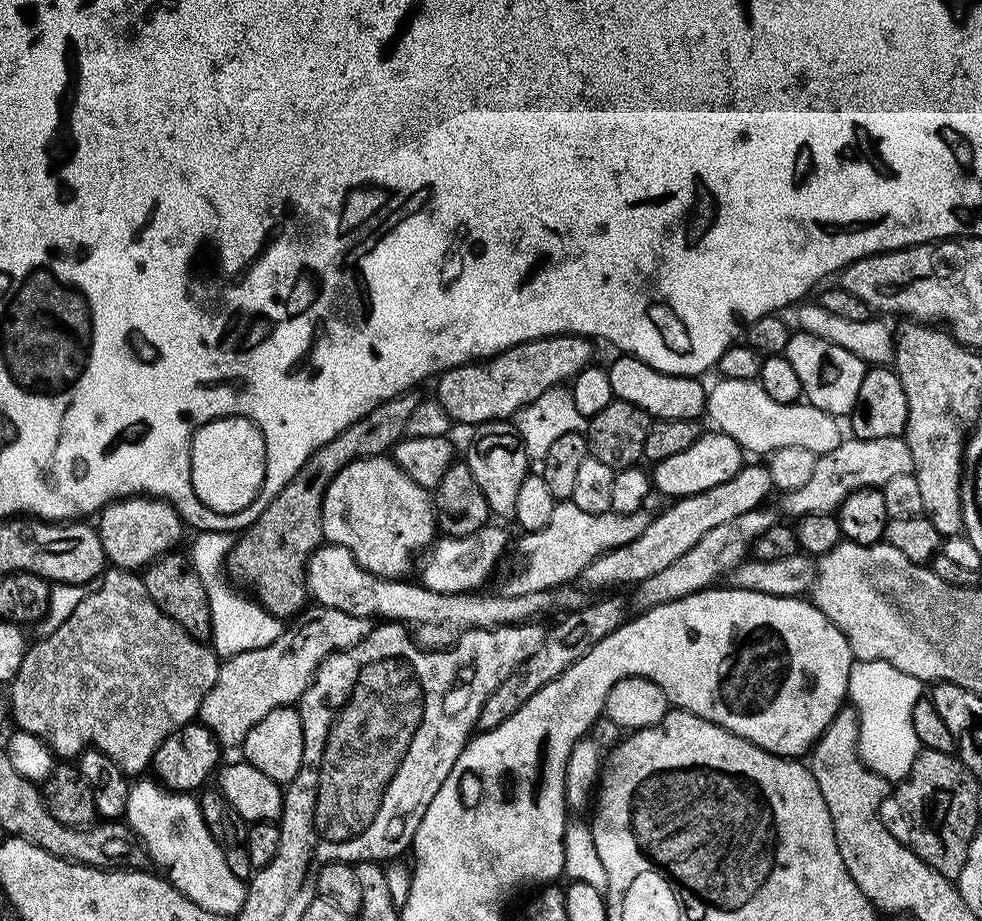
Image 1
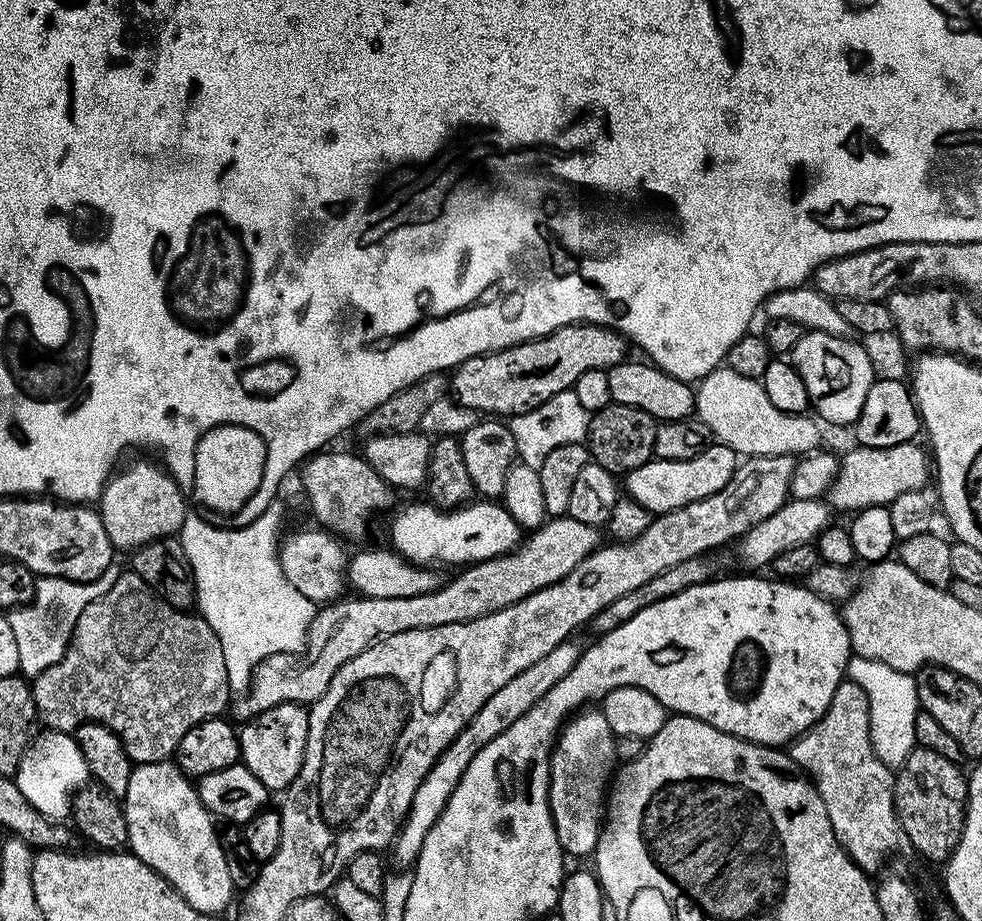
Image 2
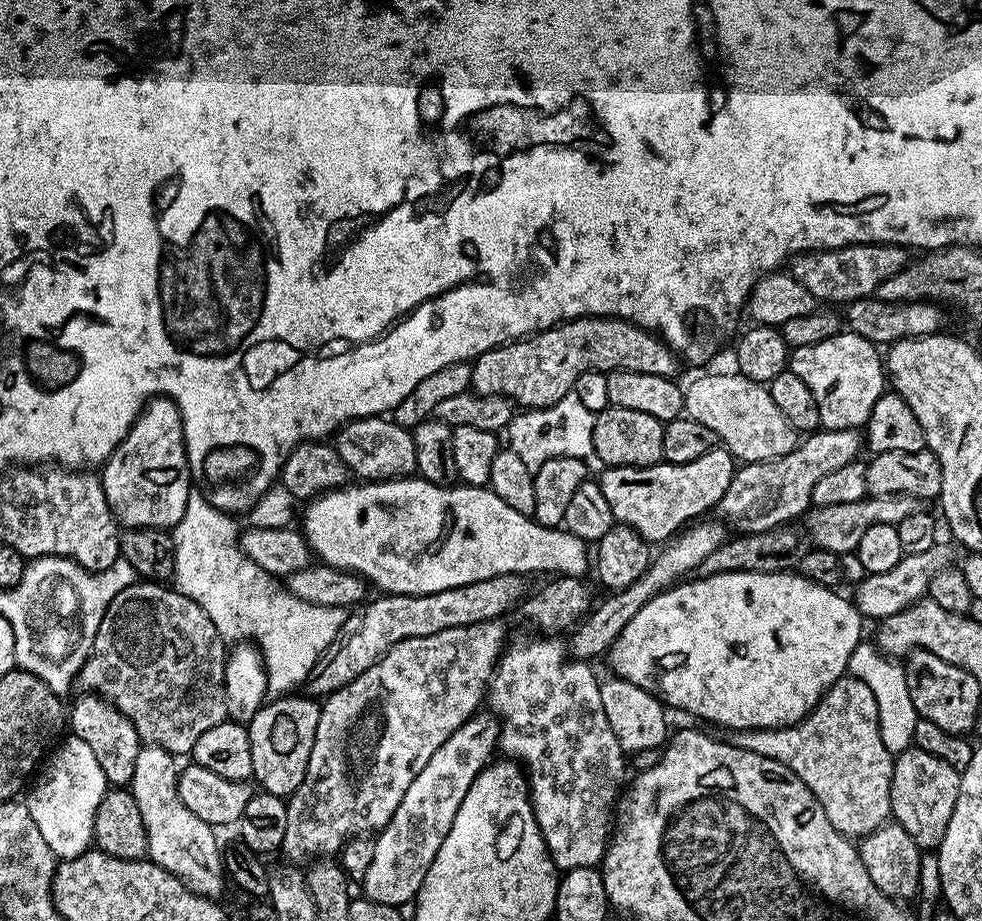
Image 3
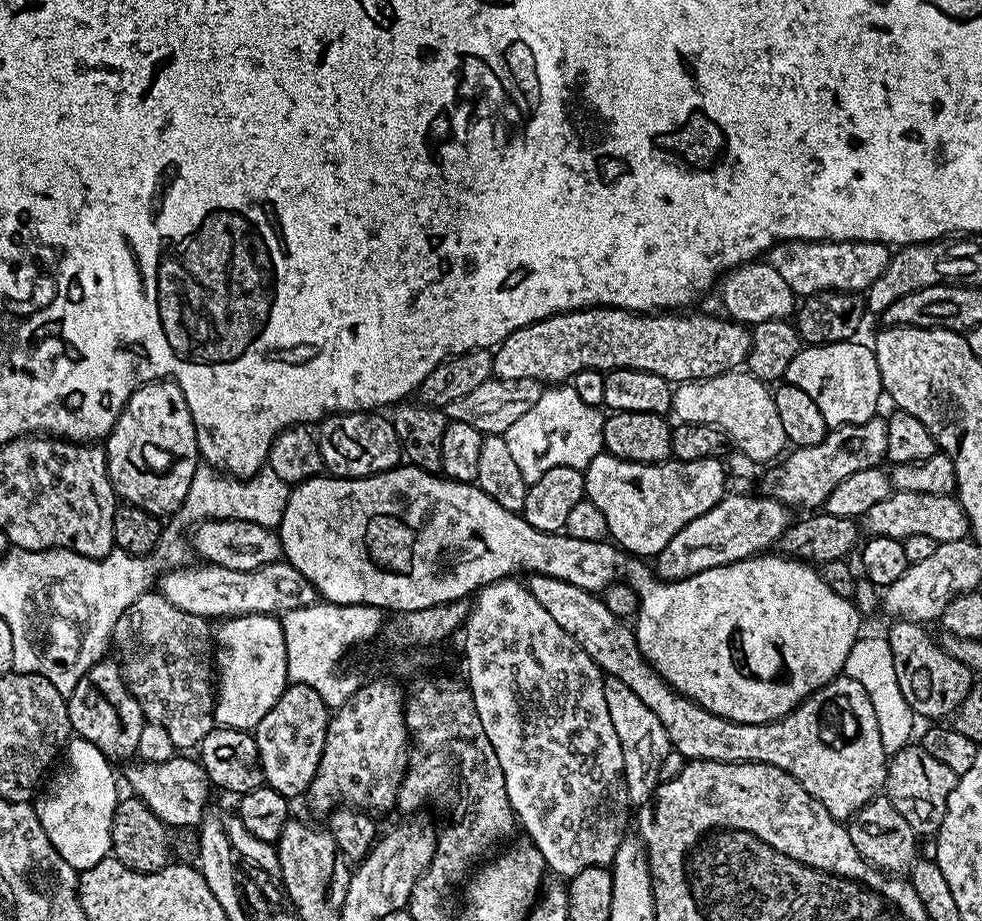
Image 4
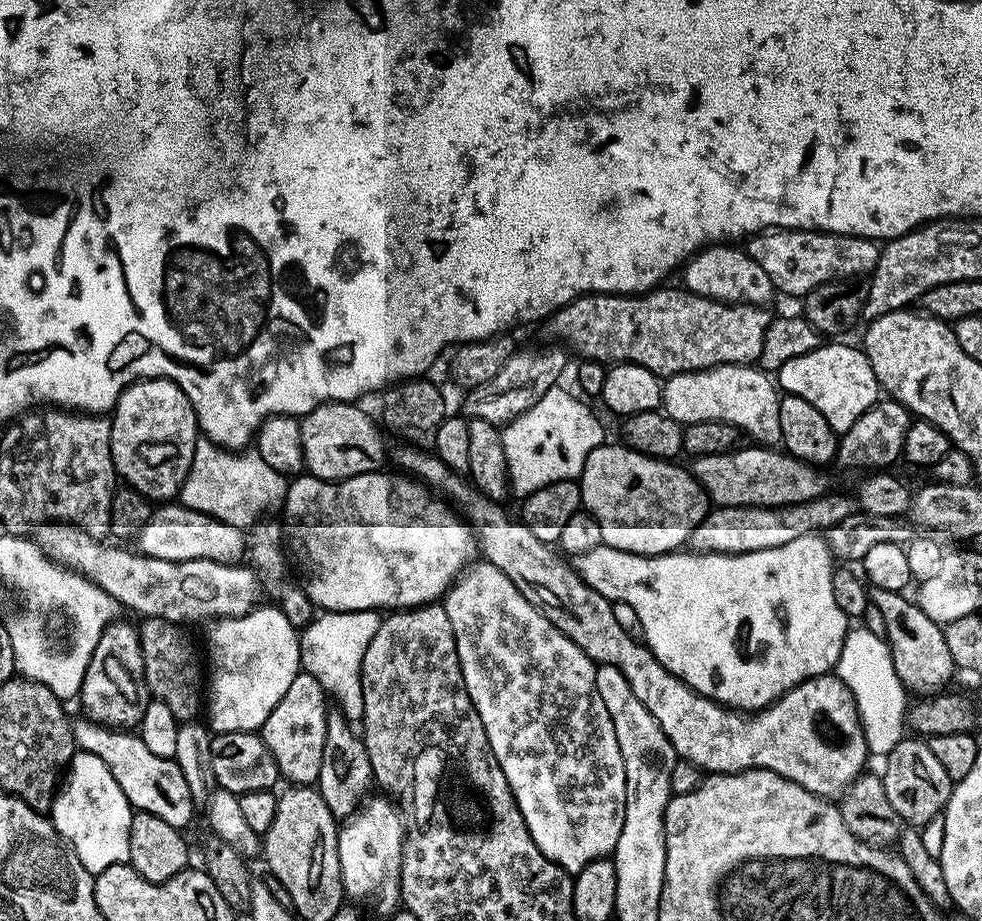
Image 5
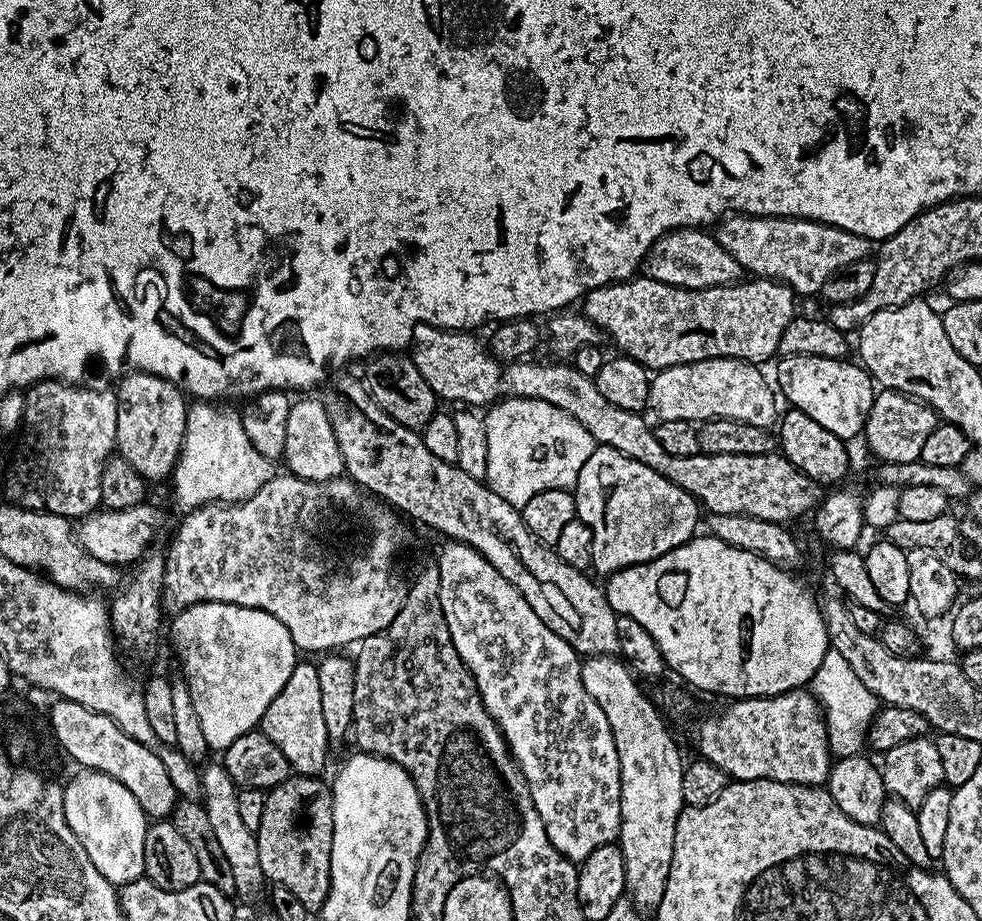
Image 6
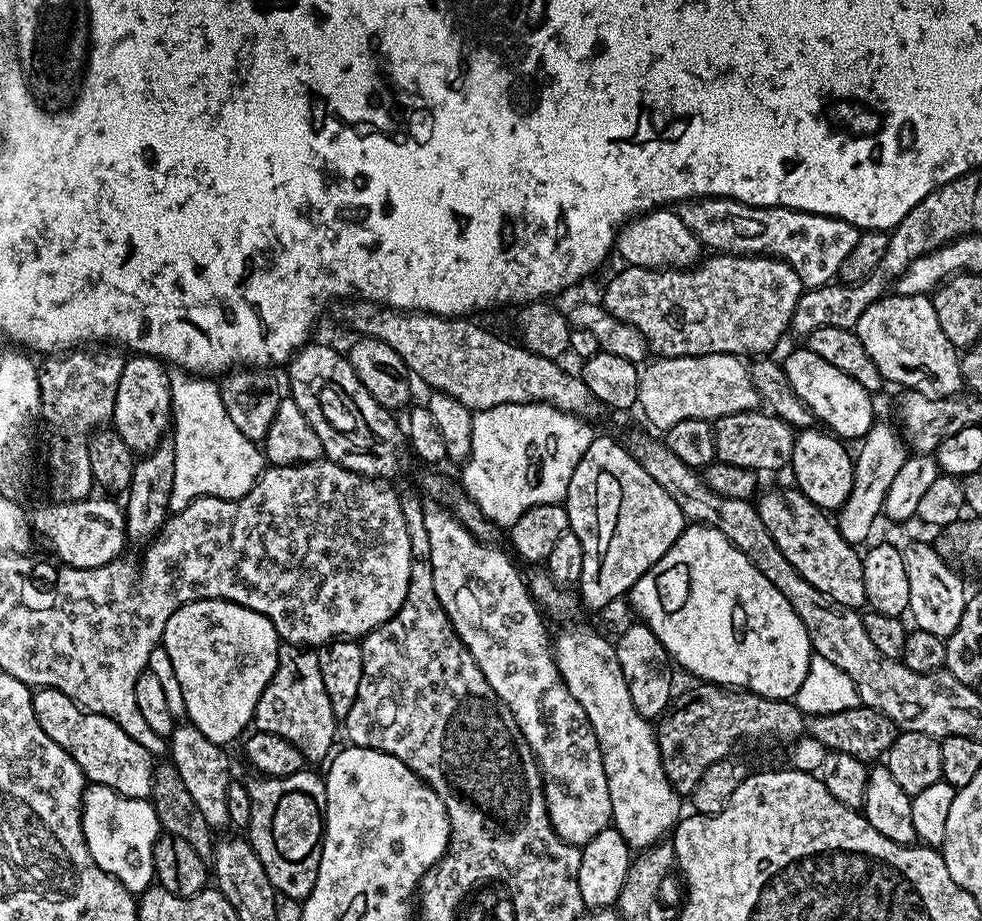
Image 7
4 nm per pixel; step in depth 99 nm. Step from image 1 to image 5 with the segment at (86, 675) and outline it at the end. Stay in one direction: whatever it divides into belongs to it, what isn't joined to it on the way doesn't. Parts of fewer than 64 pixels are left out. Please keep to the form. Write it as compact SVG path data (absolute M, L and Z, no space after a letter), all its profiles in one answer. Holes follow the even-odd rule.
M157 616L147 617L147 619L143 621L143 623L144 625L142 623L139 625L138 631L140 633L140 645L142 646L142 658L144 659L144 677L146 678L146 682L148 683L149 693L151 693L151 695L155 697L155 699L163 702L166 706L170 706L170 710L172 711L172 713L174 713L174 715L176 715L177 721L180 722L195 721L197 717L199 717L196 715L198 715L200 712L200 660L202 664L201 653L200 656L198 653L196 653L196 648L194 645L192 645L191 638L188 637L186 633L184 633L187 631L185 631L185 629L181 627L181 625L172 624L170 623L170 621L163 620L162 618L158 618Z

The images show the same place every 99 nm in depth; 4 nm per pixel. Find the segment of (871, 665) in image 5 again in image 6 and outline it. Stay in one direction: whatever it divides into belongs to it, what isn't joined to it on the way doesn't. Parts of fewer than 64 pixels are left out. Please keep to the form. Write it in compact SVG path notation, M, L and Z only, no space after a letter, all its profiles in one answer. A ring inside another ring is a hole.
M828 651L822 658L822 666L818 666L814 674L810 688L824 713L824 723L828 725L828 746L833 753L840 758L863 753L868 728L878 711L878 701L873 692L862 686L862 678L850 670L850 662L846 662L842 654Z

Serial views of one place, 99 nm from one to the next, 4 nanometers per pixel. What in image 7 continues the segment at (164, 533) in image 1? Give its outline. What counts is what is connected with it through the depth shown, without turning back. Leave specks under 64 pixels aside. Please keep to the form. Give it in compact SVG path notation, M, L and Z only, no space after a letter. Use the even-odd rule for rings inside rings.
M133 355L125 359L118 394L114 398L111 427L132 448L133 453L152 452L165 439L174 420L170 376L164 373L165 365L155 356Z

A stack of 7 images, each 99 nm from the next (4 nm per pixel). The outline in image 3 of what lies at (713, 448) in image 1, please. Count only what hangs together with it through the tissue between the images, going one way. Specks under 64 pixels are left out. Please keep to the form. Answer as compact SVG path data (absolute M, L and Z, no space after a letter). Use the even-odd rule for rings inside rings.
M717 446L714 450L710 450L710 454L702 454L702 458L694 458L694 462L686 462L685 464L670 464L667 462L661 462L650 466L649 468L610 468L605 467L603 469L604 473L598 476L598 483L602 494L606 494L606 502L610 502L610 510L612 511L613 521L626 524L628 527L635 529L638 535L644 540L649 542L655 542L655 540L660 540L659 542L667 542L677 535L685 526L691 525L693 521L697 518L703 517L703 512L708 512L719 505L722 494L726 494L726 490L730 486L730 482L734 478L738 464L734 459L731 452L723 446Z

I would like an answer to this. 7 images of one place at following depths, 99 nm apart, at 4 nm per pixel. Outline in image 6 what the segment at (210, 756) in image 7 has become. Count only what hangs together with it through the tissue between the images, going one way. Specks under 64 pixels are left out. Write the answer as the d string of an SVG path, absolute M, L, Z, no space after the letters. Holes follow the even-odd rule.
M205 763L198 776L198 783L202 793L202 803L206 814L210 814L210 826L214 830L214 835L218 837L222 851L226 853L226 858L230 861L230 870L234 874L235 895L241 896L244 900L256 900L266 888L266 877L262 866L258 862L258 842L256 834L250 830L250 826L242 823L242 817L238 814L237 786L226 774L223 763Z

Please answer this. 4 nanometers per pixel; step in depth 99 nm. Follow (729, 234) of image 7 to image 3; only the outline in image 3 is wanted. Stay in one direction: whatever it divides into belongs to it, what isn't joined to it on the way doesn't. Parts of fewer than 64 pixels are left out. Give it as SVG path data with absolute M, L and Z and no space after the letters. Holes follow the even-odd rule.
M850 244L847 248L826 248L819 252L798 252L790 260L790 275L794 277L810 294L814 294L817 302L828 306L847 306L854 300L863 300L871 297L876 288L890 274L898 274L910 262L909 249L899 244Z

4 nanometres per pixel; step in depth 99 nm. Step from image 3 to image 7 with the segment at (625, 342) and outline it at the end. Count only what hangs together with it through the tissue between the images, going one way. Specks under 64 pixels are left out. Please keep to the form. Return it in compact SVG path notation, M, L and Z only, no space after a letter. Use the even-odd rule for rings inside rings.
M712 254L707 258L701 259L699 263L690 268L633 268L631 266L621 267L621 272L609 282L604 288L602 303L614 318L634 326L642 338L646 338L649 353L657 357L665 356L709 356L710 354L727 354L728 356L738 356L741 358L760 358L768 352L792 327L792 315L794 306L798 306L798 298L806 291L804 283L794 274L794 270L784 260L775 260L773 256L730 256L727 254Z

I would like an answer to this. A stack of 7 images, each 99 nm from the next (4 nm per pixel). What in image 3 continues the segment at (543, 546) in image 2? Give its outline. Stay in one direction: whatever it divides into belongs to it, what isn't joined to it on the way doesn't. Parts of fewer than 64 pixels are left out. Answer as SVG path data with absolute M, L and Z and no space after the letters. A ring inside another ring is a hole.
M513 574L486 578L425 596L377 595L377 600L369 599L363 606L347 613L345 624L340 628L336 640L329 645L312 669L306 684L309 688L307 691L316 698L328 697L331 692L338 691L354 678L358 678L358 674L370 670L370 666L374 666L374 662L388 652L390 646L406 638L429 636L447 628L465 628L471 624L503 617L503 612L519 598L524 583L521 577Z

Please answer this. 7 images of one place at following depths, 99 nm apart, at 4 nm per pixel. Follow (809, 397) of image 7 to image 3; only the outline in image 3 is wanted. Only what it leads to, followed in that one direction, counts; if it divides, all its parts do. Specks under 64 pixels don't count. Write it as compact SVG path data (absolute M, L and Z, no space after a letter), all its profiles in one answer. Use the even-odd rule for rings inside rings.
M842 330L834 338L826 338L826 342L814 342L814 346L802 346L791 349L790 370L806 382L810 394L814 394L814 402L818 402L818 414L821 425L827 431L863 429L870 418L870 410L874 410L874 402L886 390L886 368L877 345L866 342L866 338L858 338L858 334Z

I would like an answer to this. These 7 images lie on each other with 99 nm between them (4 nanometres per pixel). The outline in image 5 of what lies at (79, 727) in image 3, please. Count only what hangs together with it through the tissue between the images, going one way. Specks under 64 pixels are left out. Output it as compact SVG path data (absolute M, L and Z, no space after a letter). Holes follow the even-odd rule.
M117 618L104 626L98 646L94 646L88 669L82 678L78 704L84 707L83 715L96 724L105 724L107 728L117 730L132 730L142 722L149 699L137 625Z

